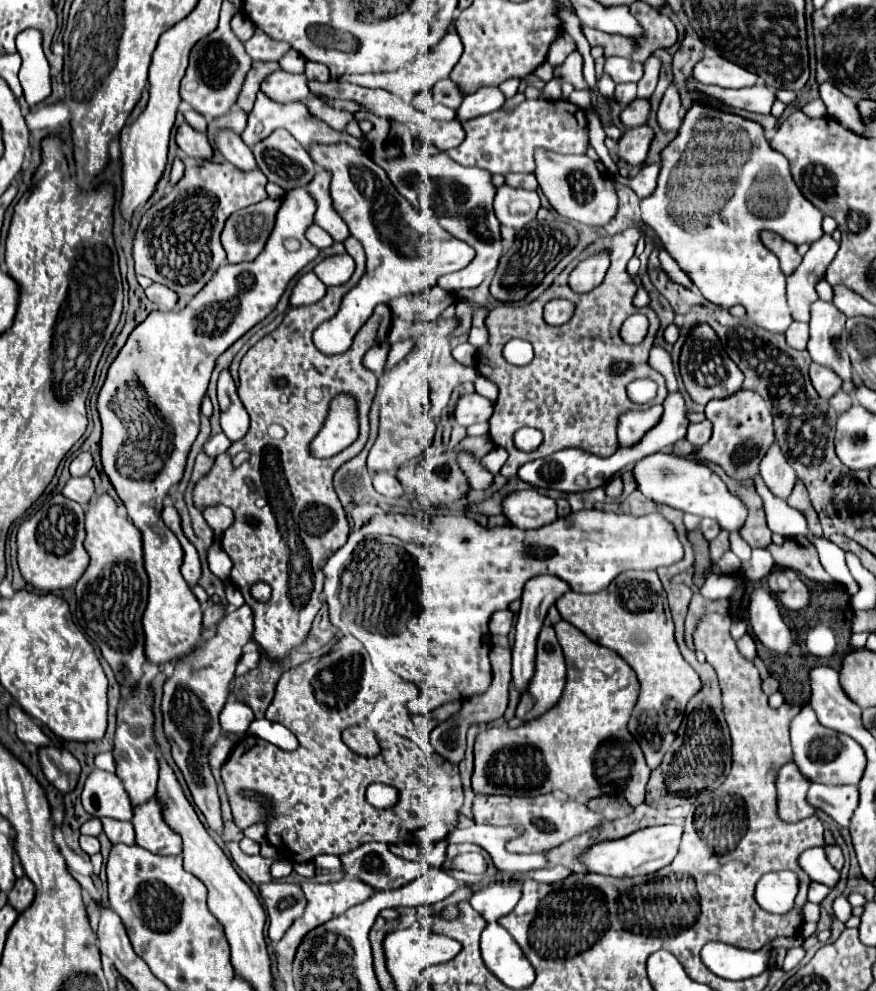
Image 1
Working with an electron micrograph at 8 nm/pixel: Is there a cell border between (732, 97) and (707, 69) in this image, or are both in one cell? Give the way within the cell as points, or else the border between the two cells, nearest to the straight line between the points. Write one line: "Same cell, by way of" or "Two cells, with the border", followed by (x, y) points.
Two cells, with the border (694, 80), (697, 80), (698, 82), (701, 82), (705, 85), (731, 89), (754, 87), (755, 85), (758, 85), (761, 81)

